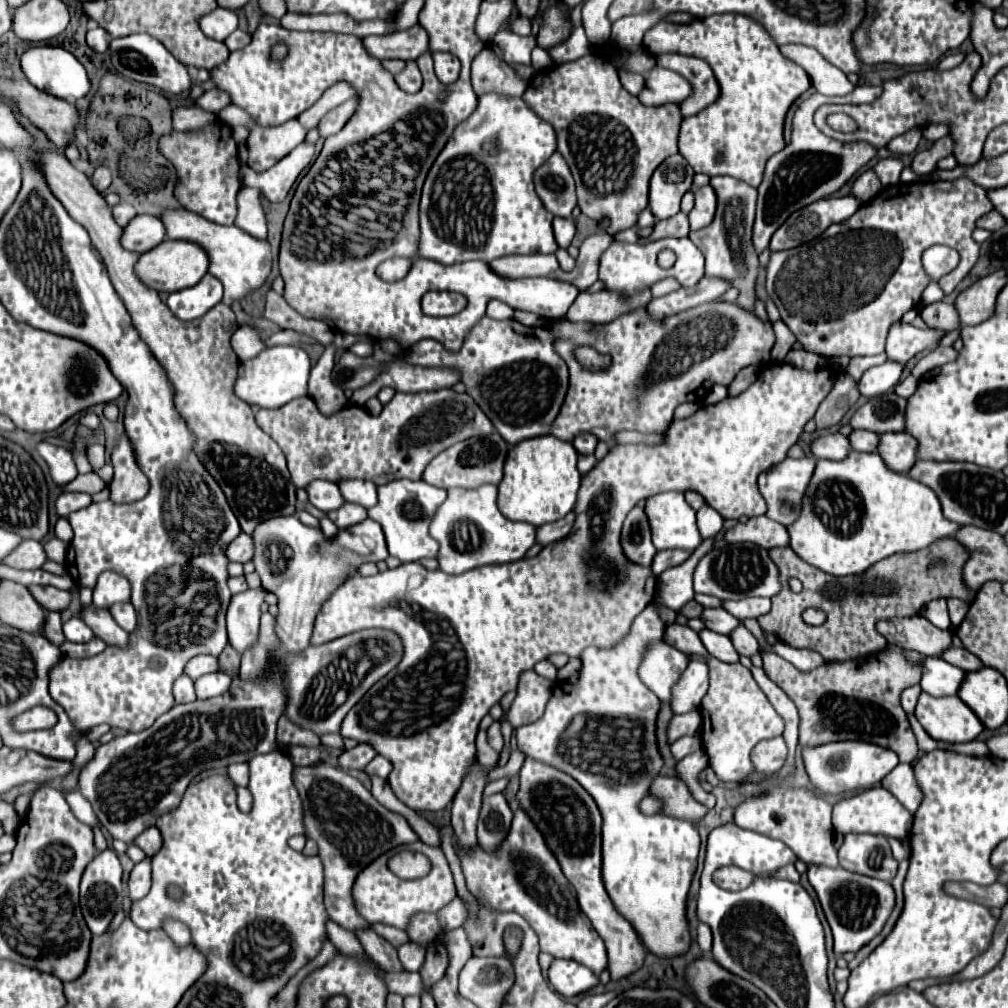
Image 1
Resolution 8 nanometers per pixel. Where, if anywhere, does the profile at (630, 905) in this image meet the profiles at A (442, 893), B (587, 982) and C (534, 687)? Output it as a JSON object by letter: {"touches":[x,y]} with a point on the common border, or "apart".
{"A":"apart","B":"apart","C":{"touches":[543,710]}}

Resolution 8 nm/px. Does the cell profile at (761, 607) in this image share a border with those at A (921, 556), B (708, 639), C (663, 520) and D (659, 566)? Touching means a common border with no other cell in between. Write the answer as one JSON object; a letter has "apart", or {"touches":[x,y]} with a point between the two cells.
{"A":{"touches":[768,611]},"B":"apart","C":"apart","D":"apart"}

